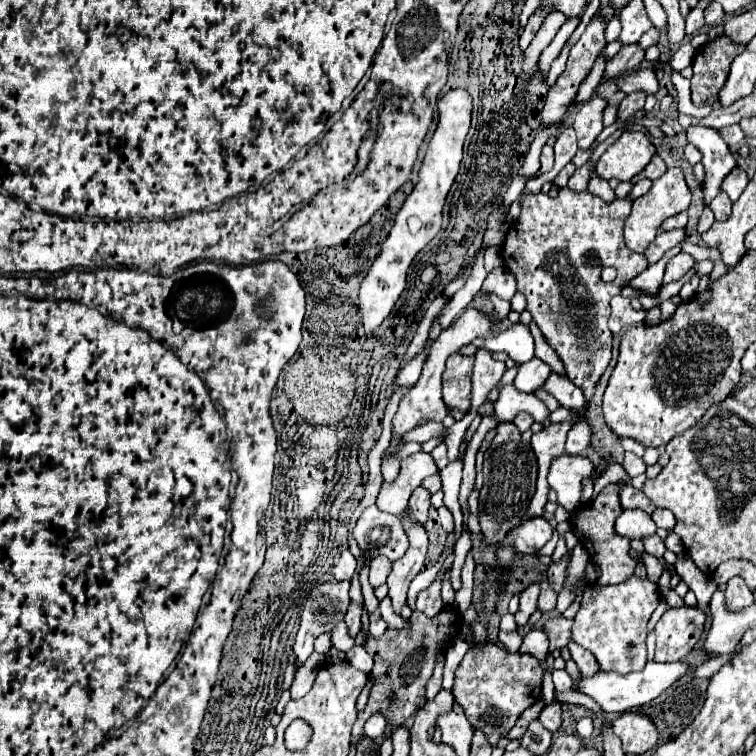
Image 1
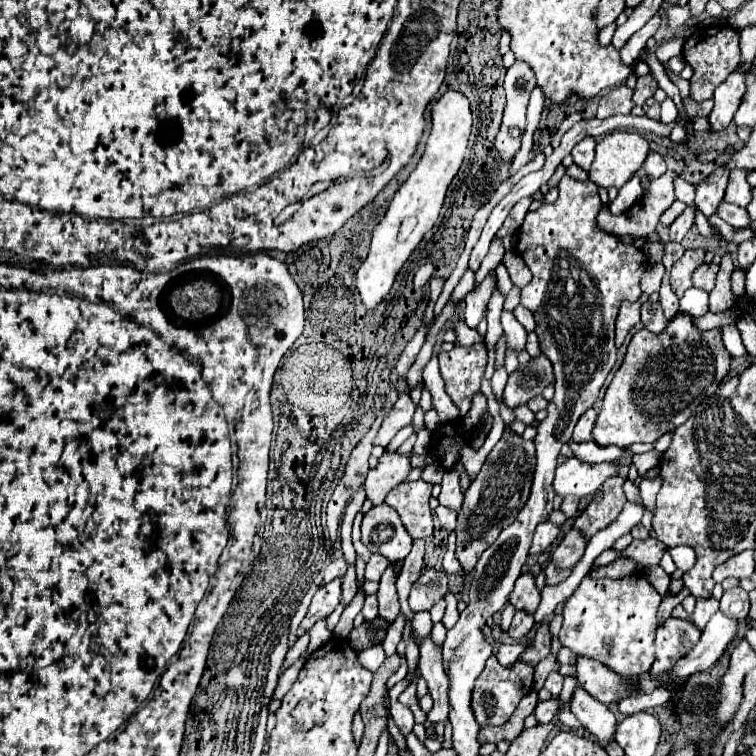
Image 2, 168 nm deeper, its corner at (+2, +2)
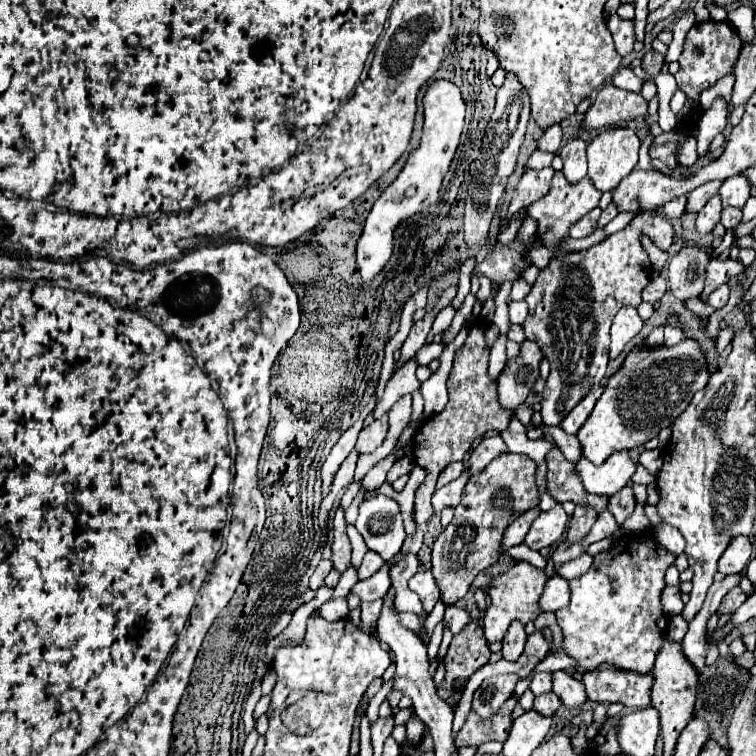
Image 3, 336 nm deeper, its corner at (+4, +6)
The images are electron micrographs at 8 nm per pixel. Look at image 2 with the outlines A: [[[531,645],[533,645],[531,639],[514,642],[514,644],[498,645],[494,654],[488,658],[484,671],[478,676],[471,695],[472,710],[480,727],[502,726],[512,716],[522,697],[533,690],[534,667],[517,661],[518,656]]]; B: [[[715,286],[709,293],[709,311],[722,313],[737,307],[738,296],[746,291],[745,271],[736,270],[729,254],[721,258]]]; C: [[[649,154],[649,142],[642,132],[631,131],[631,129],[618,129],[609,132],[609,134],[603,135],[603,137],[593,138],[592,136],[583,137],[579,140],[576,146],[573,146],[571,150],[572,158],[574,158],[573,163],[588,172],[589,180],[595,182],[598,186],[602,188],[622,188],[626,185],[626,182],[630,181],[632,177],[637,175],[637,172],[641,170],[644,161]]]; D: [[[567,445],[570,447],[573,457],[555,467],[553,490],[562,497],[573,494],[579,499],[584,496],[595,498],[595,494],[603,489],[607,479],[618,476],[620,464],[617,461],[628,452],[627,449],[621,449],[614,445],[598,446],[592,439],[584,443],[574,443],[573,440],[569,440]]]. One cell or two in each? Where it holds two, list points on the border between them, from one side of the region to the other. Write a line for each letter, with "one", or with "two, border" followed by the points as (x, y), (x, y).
A: two, border (494, 653), (495, 658), (504, 666), (509, 666), (516, 660)
B: two, border (734, 268), (729, 275), (729, 287), (737, 297)
C: two, border (597, 139), (594, 155), (589, 171)
D: two, border (572, 457), (587, 463), (616, 462)

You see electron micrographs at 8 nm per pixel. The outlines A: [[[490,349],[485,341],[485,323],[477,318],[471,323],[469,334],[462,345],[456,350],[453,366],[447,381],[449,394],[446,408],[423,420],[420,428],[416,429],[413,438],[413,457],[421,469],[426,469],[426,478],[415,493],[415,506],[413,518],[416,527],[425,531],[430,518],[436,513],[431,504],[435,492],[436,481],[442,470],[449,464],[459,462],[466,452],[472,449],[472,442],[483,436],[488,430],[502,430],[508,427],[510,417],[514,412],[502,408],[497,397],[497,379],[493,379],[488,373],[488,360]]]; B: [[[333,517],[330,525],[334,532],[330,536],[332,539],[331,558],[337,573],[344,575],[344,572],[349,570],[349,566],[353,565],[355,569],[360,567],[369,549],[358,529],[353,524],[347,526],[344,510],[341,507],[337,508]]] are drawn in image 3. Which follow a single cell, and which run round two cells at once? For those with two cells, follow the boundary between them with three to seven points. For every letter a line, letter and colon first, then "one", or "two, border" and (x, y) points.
A: one
B: two, border (347, 526), (346, 534), (350, 543), (351, 564)

